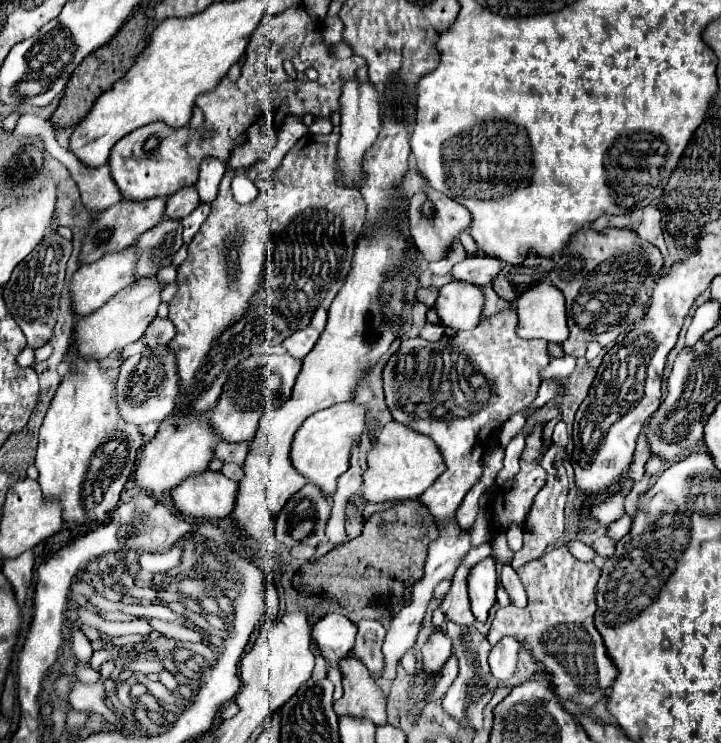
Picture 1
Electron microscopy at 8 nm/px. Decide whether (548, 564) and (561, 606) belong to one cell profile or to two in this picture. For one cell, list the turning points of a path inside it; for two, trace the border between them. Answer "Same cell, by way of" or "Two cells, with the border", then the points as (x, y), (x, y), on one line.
Same cell, by way of (558, 585)

